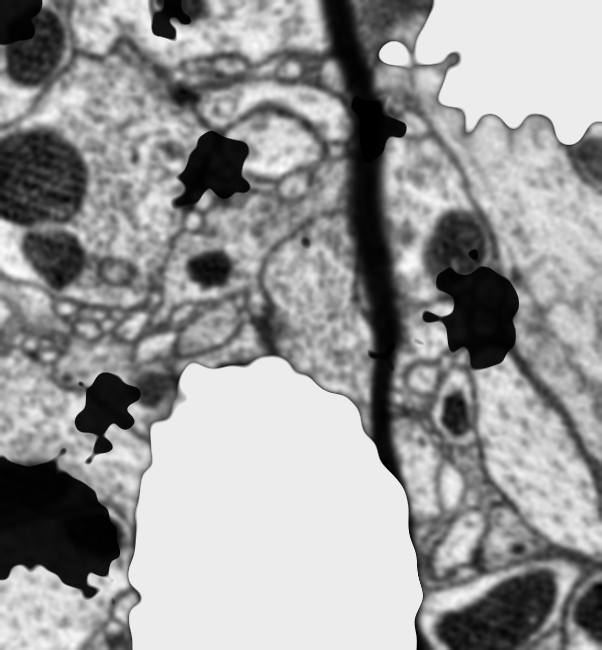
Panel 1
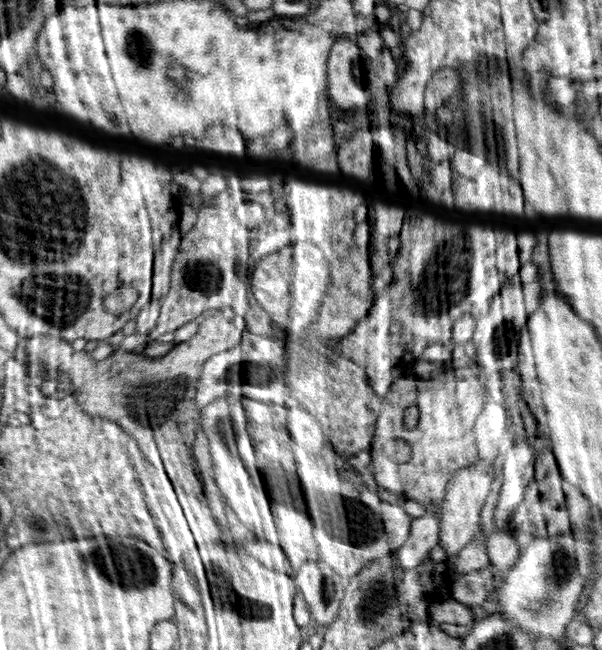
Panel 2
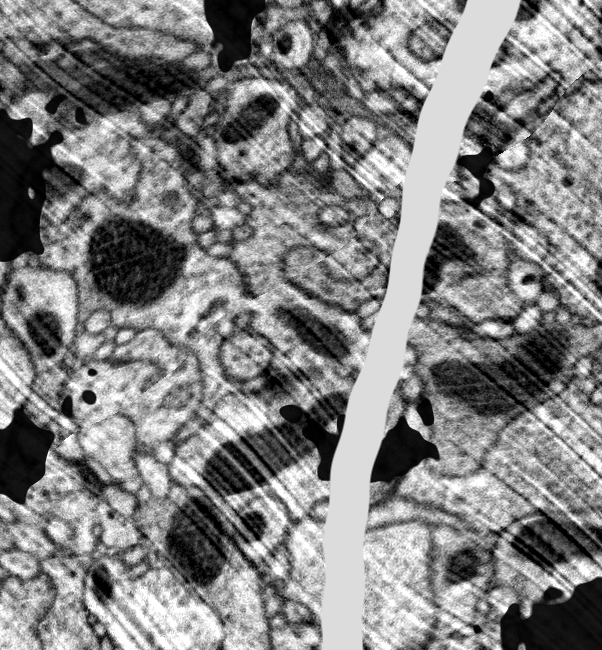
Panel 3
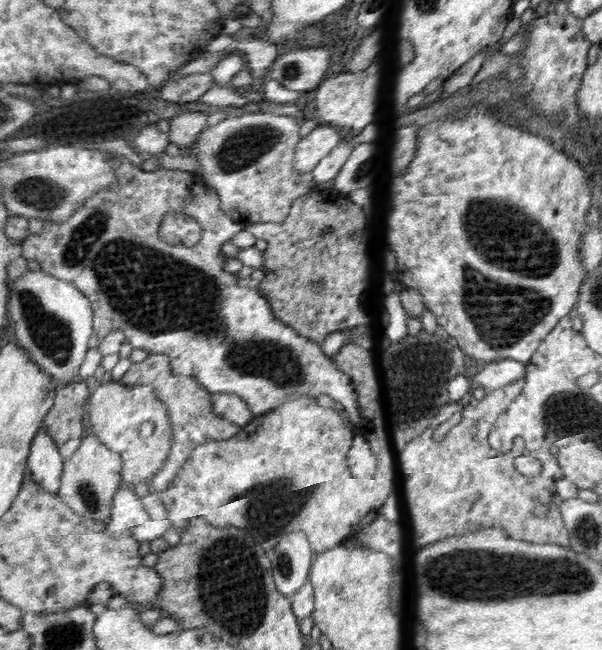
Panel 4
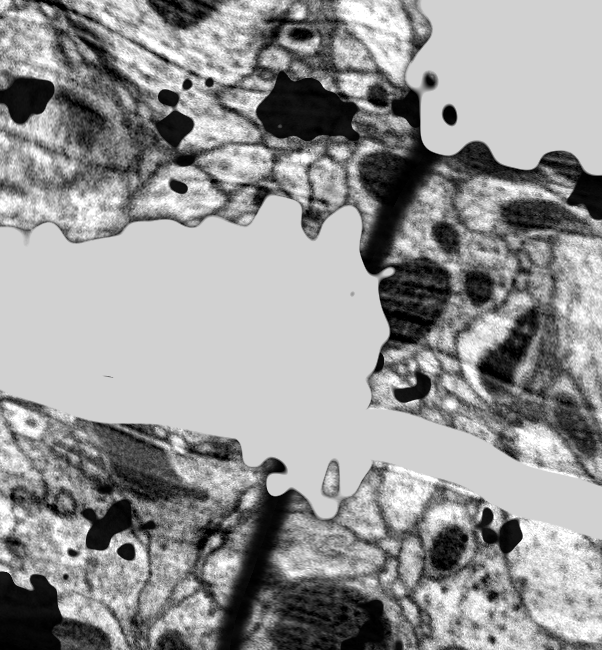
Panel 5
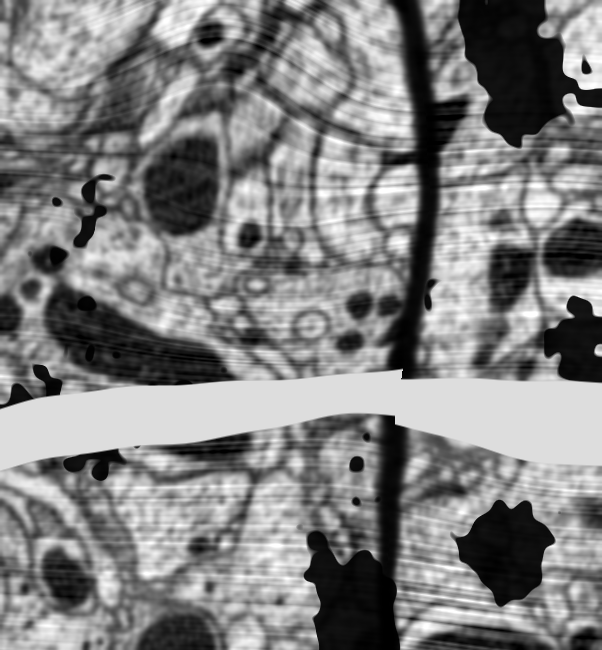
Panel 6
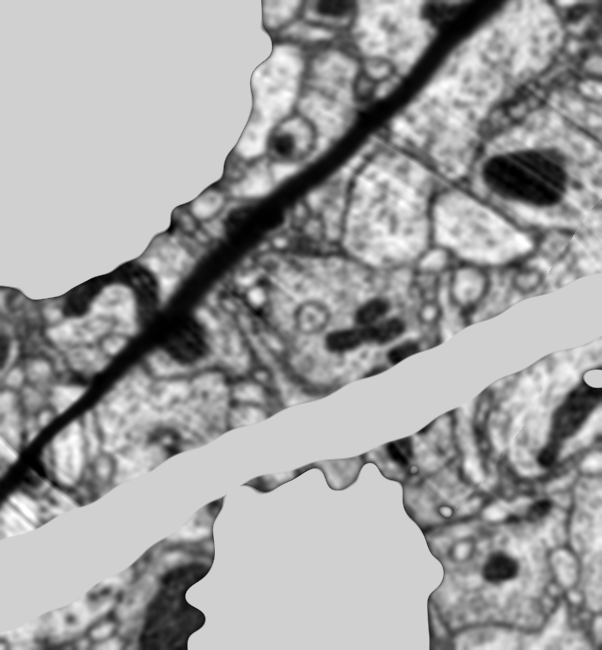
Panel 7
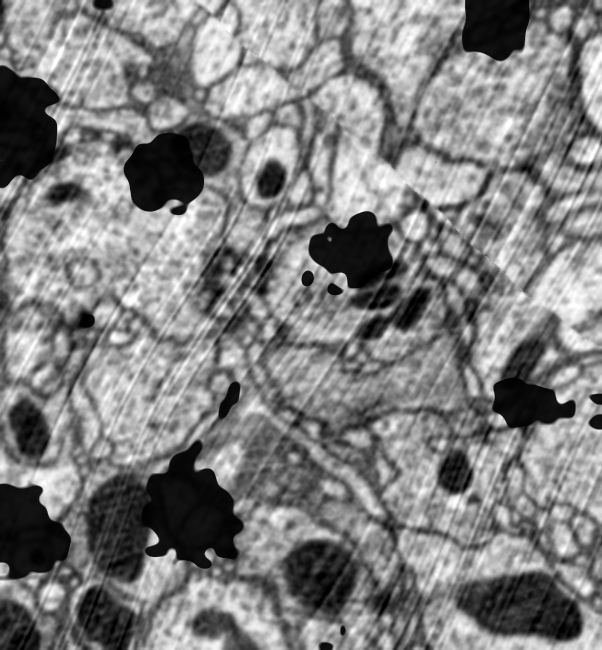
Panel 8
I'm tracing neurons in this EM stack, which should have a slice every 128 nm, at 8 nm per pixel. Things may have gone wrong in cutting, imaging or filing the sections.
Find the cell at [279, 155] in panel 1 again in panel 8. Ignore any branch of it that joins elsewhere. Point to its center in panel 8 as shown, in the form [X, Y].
[430, 180]

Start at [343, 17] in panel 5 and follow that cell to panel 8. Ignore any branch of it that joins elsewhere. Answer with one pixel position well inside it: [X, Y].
[218, 47]

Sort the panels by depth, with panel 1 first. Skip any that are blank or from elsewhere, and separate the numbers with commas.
1, 2, 3, 4, 5, 6, 7, 8

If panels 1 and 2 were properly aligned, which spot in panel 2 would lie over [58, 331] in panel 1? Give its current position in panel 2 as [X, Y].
[69, 373]

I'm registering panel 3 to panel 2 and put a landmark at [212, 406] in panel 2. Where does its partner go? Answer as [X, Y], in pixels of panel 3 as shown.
[406, 398]

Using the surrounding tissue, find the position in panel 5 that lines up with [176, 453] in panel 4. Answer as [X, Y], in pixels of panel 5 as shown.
[349, 519]

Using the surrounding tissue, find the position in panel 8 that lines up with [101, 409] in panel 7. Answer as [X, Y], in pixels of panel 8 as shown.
[103, 395]

